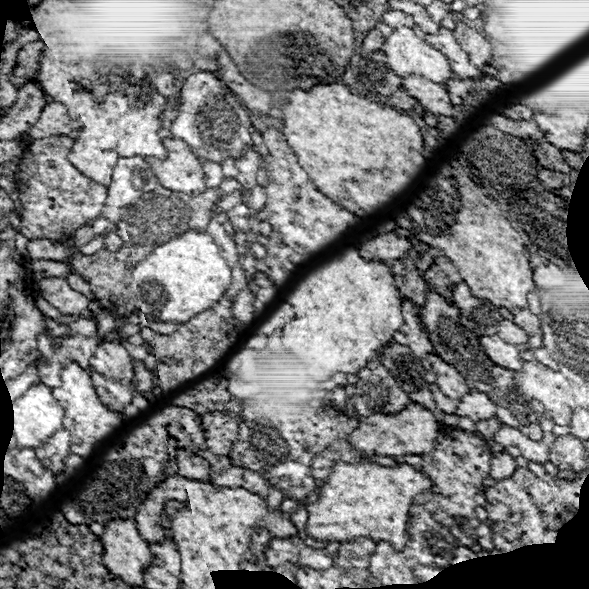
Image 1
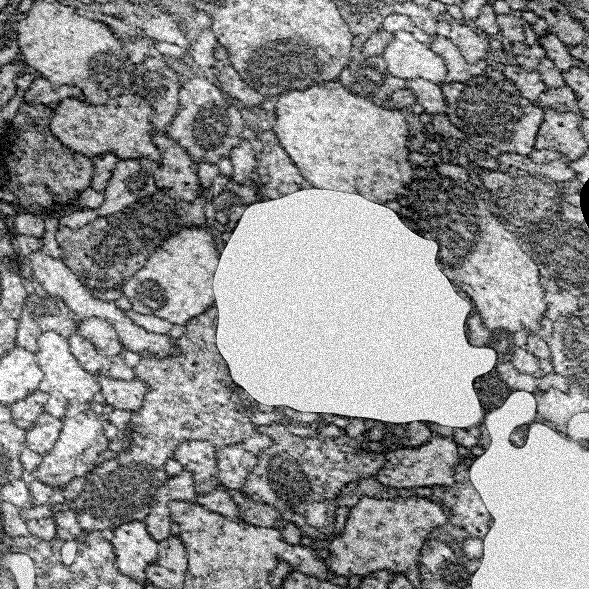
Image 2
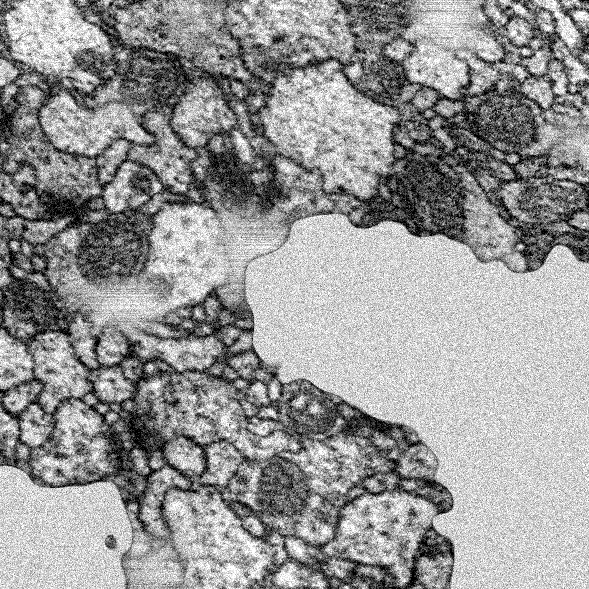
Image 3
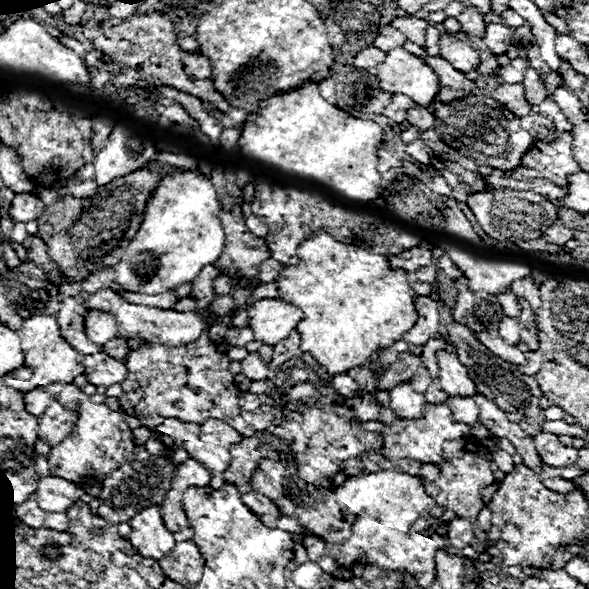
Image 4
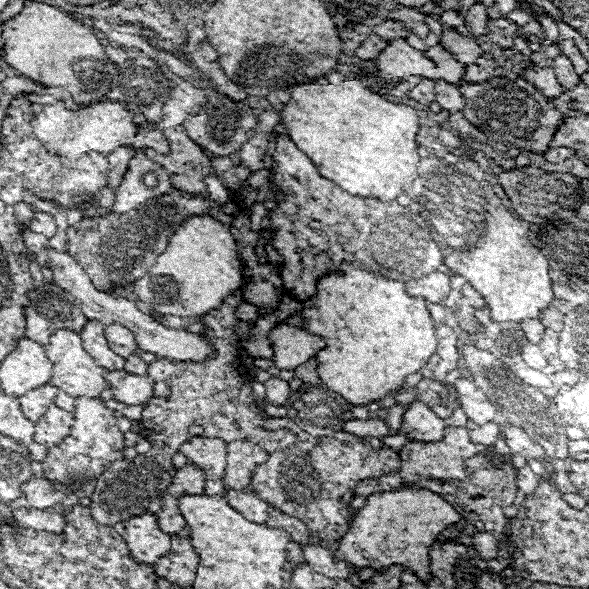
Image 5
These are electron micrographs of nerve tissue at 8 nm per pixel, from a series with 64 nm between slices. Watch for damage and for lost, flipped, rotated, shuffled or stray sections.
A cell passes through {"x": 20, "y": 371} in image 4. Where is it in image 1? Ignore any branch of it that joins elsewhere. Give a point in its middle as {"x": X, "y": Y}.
{"x": 53, "y": 454}

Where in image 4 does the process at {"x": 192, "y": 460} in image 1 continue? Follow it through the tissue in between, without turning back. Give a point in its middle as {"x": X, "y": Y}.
{"x": 268, "y": 512}

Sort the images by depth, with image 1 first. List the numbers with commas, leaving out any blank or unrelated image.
1, 2, 5, 4, 3

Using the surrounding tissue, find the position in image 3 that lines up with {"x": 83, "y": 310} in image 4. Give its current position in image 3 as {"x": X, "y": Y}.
{"x": 94, "y": 329}

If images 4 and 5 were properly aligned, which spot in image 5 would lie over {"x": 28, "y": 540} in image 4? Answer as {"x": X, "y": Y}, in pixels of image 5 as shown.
{"x": 23, "y": 539}

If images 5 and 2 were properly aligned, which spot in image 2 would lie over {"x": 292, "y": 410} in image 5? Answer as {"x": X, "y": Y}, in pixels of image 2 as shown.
{"x": 279, "y": 414}

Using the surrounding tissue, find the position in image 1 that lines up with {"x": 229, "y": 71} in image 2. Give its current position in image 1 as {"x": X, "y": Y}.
{"x": 231, "y": 64}

